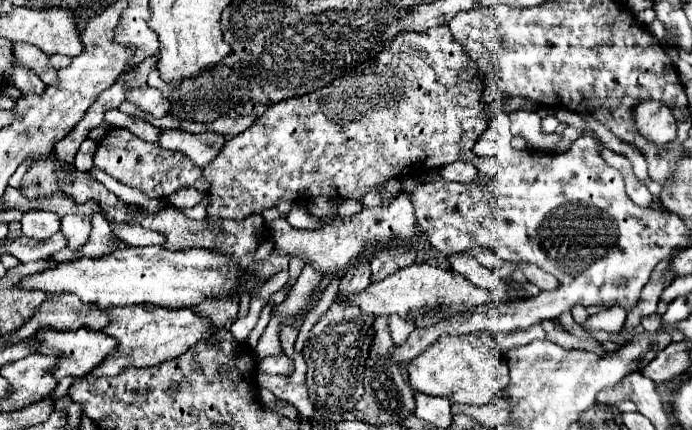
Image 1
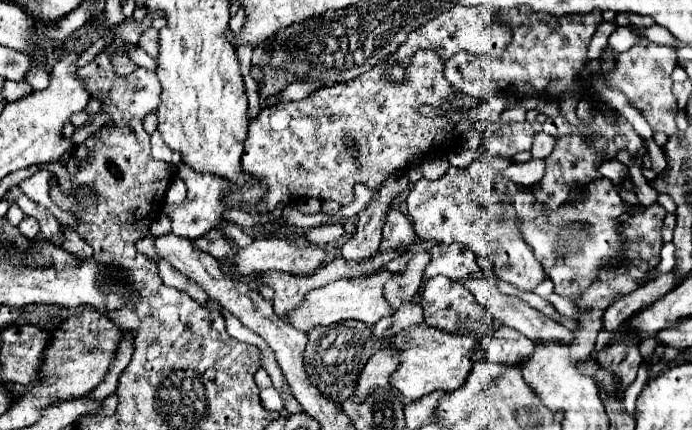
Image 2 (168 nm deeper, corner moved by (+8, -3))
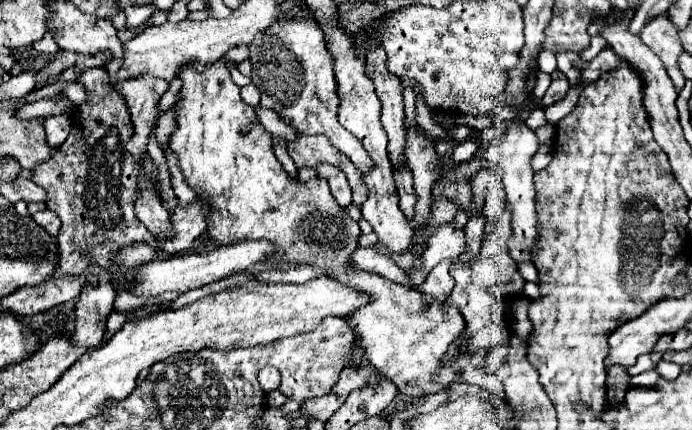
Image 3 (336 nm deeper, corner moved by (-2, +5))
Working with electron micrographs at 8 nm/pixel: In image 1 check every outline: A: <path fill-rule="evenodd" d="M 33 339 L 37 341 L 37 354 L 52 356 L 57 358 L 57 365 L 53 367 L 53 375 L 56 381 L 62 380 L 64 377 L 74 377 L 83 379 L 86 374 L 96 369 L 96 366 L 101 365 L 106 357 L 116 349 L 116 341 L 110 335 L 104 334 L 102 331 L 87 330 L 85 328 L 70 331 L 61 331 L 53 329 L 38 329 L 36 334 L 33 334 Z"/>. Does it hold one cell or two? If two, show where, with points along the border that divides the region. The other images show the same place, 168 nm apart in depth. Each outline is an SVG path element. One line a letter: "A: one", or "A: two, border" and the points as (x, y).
A: one

